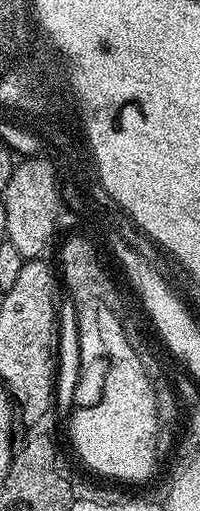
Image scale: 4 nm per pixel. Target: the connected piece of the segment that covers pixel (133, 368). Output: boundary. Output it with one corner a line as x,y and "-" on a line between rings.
116,312
114,313
101,313
101,333
105,333
105,345
107,346
108,353
113,353
113,369
107,371
107,383
103,383
99,386
99,393
101,398
98,399
94,405
85,405
81,410
78,408
76,412
72,414
73,426
70,427
69,433
73,436
73,445
77,448
77,453
81,456
81,461
85,465
90,465
97,473
102,473
105,477
118,477
121,481
145,481
153,473
153,464
157,461
157,445
159,445
159,439
153,434
153,396
149,393
149,385
145,385
145,376
141,369
137,369
137,360
135,360
135,351
133,350
134,342
125,334
125,329
121,326
120,316

